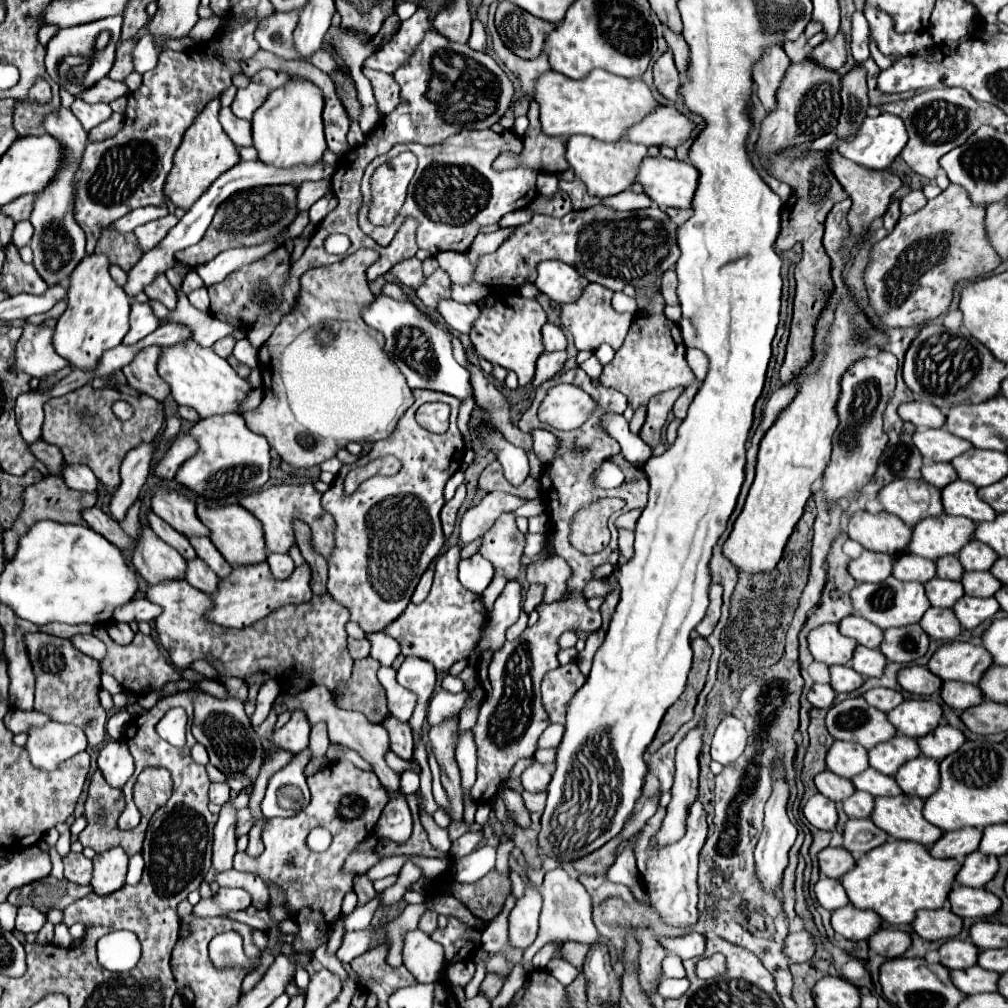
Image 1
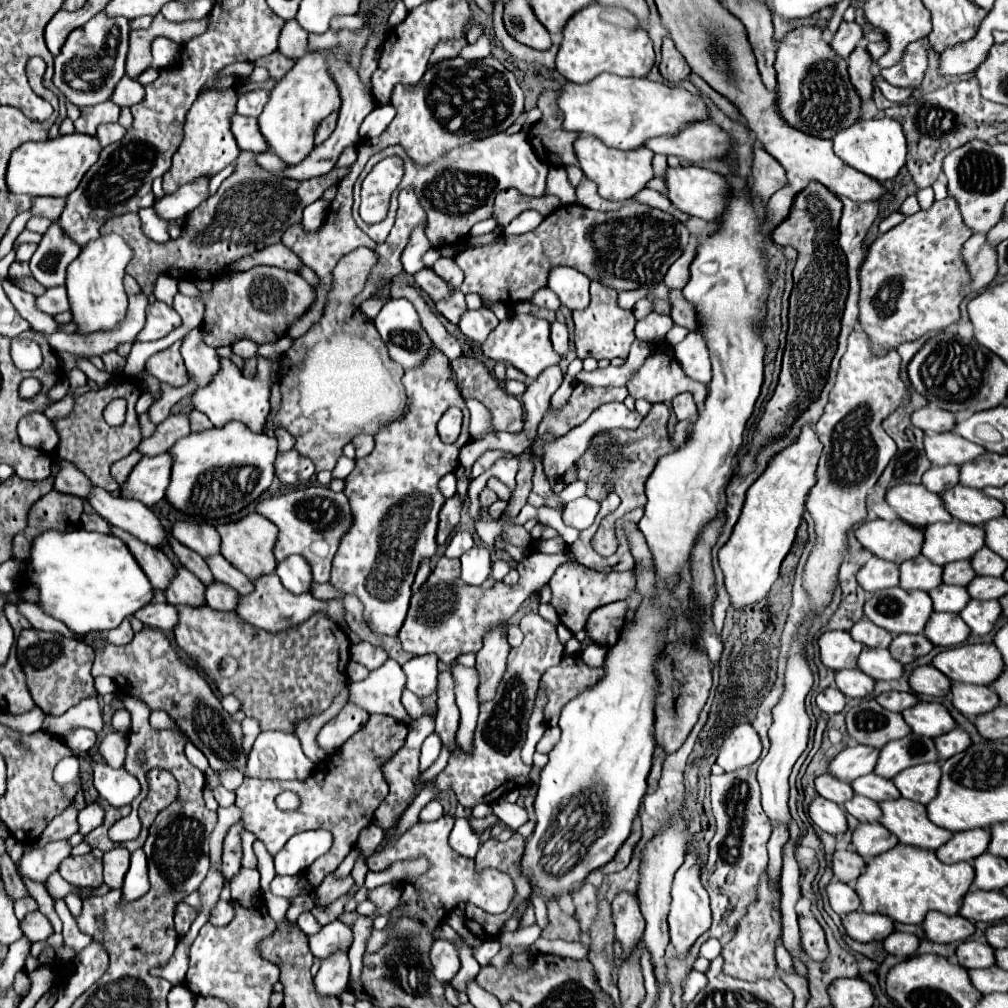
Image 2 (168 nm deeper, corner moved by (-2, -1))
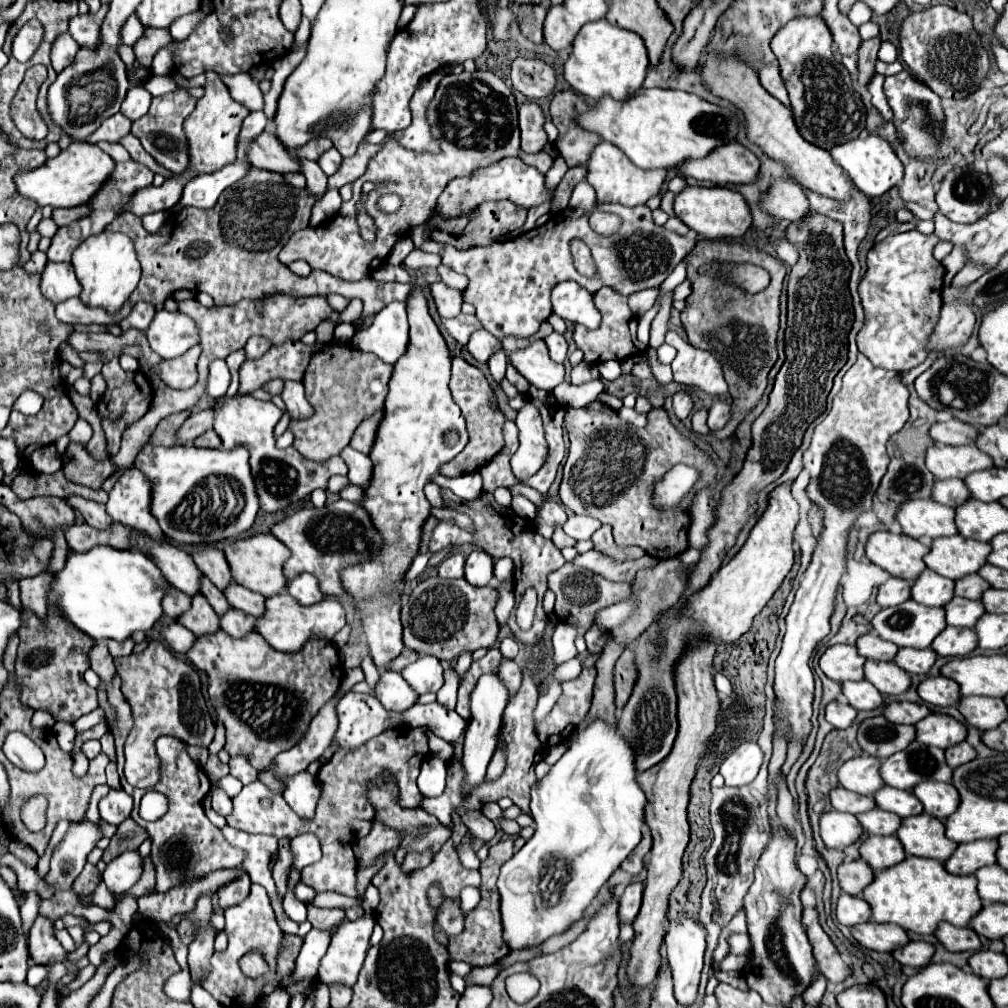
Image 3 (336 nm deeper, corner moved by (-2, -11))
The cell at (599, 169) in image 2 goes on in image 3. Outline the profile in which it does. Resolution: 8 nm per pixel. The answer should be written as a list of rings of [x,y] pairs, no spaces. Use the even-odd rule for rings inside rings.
[[[600,142],[588,160],[588,182],[594,186],[600,204],[608,204],[608,202],[620,202],[624,206],[646,204],[654,194],[658,194],[664,178],[666,178],[666,170],[662,170],[662,168],[656,168],[650,172],[642,170],[642,168],[634,166],[610,142]]]

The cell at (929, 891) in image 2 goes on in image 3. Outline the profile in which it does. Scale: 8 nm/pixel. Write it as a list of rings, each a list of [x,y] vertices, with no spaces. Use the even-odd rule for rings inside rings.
[[[906,856],[902,864],[878,872],[872,884],[862,890],[862,898],[872,908],[872,922],[898,924],[916,934],[934,934],[938,922],[950,922],[958,928],[968,926],[970,918],[982,908],[974,874],[948,874],[942,862],[916,856]]]

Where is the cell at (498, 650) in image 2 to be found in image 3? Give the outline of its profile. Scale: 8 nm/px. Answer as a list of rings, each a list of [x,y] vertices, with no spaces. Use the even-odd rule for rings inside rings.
[[[482,674],[470,694],[470,722],[466,728],[466,740],[464,740],[464,756],[462,764],[466,768],[466,792],[474,786],[478,786],[486,778],[486,768],[490,764],[490,758],[496,750],[496,734],[498,724],[502,720],[502,712],[508,704],[508,688],[504,680],[498,674]]]

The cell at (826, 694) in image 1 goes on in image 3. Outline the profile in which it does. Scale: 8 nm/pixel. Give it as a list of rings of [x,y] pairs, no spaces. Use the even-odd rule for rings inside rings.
[[[834,700],[826,706],[826,720],[838,730],[848,728],[854,722],[854,718],[856,718],[856,710],[850,708],[850,704],[846,704],[846,702]]]

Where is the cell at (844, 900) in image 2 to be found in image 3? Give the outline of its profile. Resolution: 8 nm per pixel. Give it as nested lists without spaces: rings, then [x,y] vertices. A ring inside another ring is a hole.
[[[842,892],[836,902],[836,918],[844,926],[868,922],[870,920],[870,906],[862,898]]]

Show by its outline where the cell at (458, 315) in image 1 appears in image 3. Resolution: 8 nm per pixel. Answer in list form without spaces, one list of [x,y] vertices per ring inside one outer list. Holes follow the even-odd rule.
[[[480,328],[478,332],[474,332],[474,336],[470,336],[466,348],[478,362],[488,362],[488,358],[500,348],[500,340]]]

